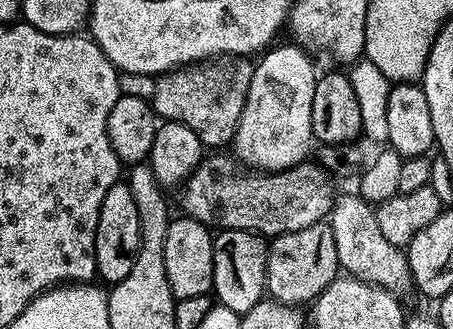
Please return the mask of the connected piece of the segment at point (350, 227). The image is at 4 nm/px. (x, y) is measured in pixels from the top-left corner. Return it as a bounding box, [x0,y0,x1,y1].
[330,192,409,287]

